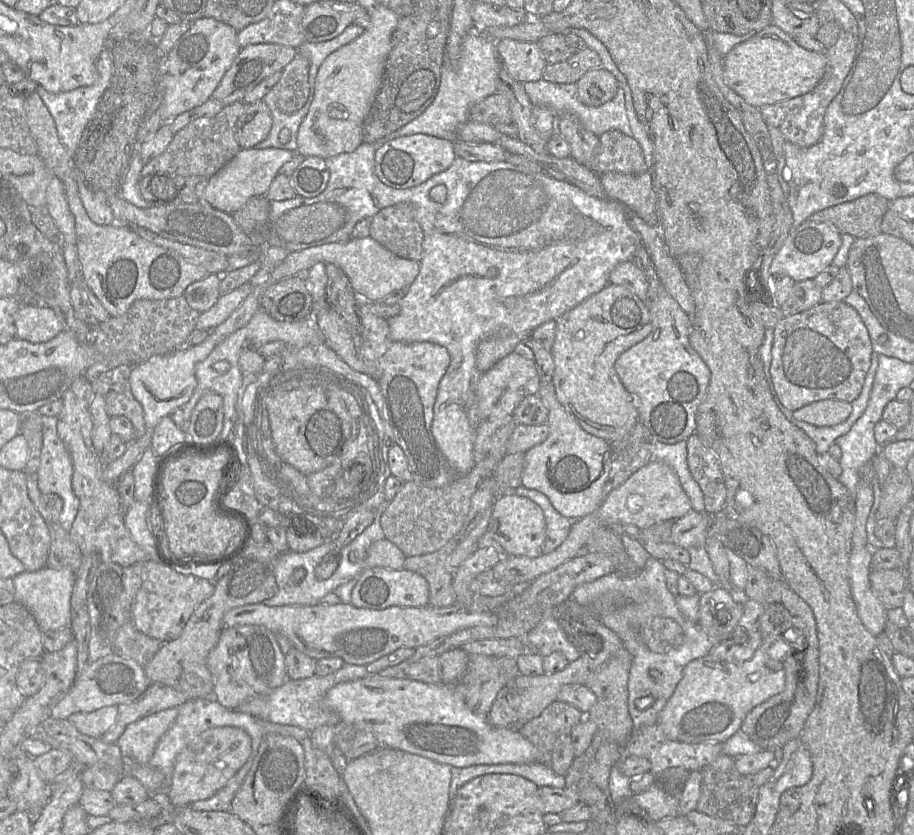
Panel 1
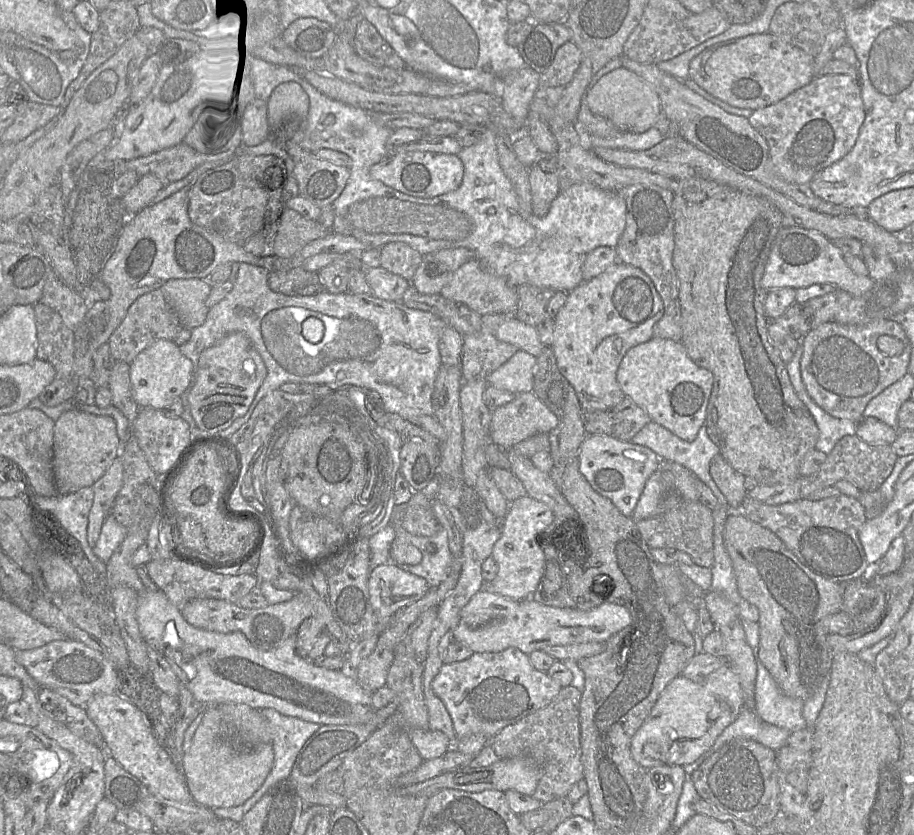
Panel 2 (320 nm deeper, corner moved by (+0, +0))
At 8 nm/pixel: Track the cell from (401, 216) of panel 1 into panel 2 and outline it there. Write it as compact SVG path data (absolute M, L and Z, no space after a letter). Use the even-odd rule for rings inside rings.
M390 242L380 247L380 267L409 282L420 266L422 257L423 255L404 242Z

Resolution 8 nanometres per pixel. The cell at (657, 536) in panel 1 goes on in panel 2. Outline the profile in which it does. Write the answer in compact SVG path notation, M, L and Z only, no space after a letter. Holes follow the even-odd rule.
M662 469L663 485L662 512L636 522L642 538L649 548L673 548L686 552L698 566L711 568L714 561L713 511L699 500L684 499L675 486L675 476L668 469Z

